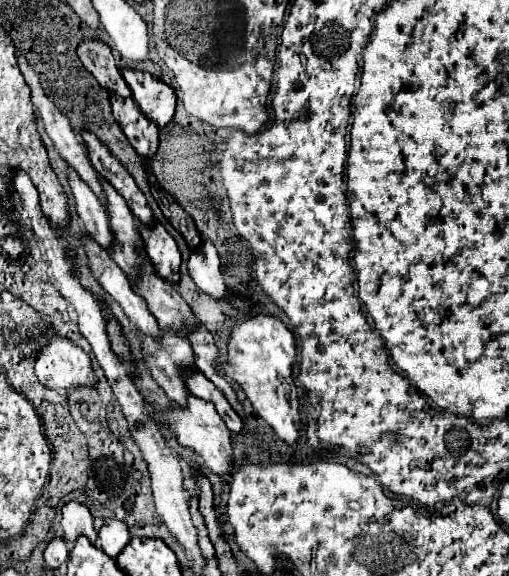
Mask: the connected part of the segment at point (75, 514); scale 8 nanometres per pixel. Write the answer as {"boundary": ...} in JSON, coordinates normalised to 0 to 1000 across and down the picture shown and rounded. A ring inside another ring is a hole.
{"boundary":[[[138,870],[122,880],[122,918],[126,918],[126,936],[138,943],[145,943],[157,929],[173,932],[177,943],[185,943],[193,932],[173,880],[149,870]]]}

